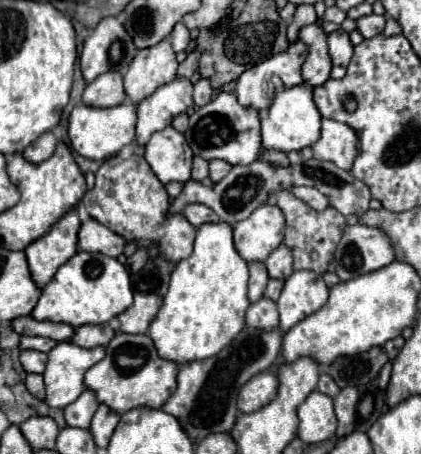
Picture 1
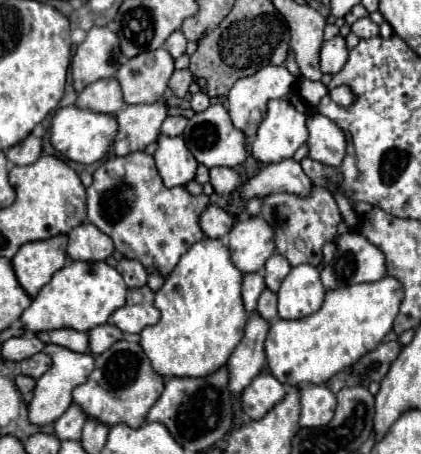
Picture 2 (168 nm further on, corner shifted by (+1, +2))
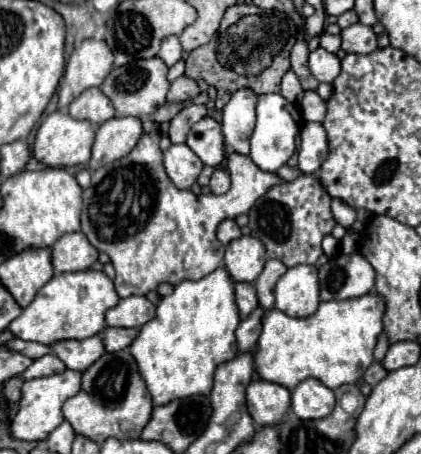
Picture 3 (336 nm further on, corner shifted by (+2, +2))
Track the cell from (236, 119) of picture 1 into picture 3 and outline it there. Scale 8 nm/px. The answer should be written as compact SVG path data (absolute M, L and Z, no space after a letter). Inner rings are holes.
M204 117L192 125L186 145L202 159L204 165L218 167L226 159L222 127L214 117Z

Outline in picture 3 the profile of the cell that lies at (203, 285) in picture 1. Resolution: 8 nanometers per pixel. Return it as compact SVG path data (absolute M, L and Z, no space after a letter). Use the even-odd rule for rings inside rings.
M224 267L198 281L186 279L168 297L162 297L156 307L156 317L140 329L130 345L130 353L138 363L154 405L166 405L176 397L208 395L216 367L238 355L238 323L240 313L236 309L234 281Z

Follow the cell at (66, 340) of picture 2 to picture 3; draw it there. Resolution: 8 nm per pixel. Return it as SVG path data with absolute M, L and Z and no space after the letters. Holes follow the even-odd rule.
M100 335L88 337L88 339L66 339L66 341L56 341L52 345L54 353L64 361L68 369L74 371L84 371L100 353L104 353L104 345L100 341Z

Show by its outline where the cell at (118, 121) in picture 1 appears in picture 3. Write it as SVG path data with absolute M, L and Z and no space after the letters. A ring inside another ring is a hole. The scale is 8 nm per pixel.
M54 111L50 113L42 125L38 127L36 133L36 143L34 143L34 157L50 167L72 167L80 163L88 163L92 157L92 145L96 139L96 127L90 121L80 121L70 117L68 113Z

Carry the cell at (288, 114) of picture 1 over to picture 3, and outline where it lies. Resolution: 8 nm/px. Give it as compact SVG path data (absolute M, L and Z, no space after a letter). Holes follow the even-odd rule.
M280 93L260 95L256 105L256 115L258 115L256 129L250 137L250 159L264 171L278 171L282 165L288 163L288 159L296 151L296 135L302 123L300 107L284 99Z

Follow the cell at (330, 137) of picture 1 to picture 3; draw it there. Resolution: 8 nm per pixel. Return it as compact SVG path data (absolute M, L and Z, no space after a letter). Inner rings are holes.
M304 123L302 129L302 153L298 151L298 169L302 173L316 173L328 157L328 137L322 123Z

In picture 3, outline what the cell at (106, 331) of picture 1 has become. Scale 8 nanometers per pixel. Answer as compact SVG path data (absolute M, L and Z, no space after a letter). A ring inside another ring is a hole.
M106 327L102 331L102 341L108 353L116 353L120 349L126 349L136 339L138 329L120 329L120 327Z

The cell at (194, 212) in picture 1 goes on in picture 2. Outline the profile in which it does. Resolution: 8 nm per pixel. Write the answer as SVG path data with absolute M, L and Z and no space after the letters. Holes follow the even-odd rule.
M209 205L203 213L201 213L201 229L205 231L207 237L211 239L221 239L223 235L227 235L233 227L233 217L223 211L219 205Z

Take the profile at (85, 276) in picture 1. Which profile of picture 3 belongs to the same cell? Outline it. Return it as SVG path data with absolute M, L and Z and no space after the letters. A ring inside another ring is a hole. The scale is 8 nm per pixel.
M76 271L76 273L58 273L54 275L34 297L34 301L10 323L14 337L24 341L38 341L52 345L62 339L86 339L98 335L106 327L104 315L110 307L116 307L120 301L114 281L104 271Z

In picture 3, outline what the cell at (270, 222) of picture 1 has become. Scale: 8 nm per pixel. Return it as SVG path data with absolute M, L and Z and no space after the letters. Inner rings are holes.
M242 235L228 245L224 265L234 281L254 283L264 269L266 249L256 235Z

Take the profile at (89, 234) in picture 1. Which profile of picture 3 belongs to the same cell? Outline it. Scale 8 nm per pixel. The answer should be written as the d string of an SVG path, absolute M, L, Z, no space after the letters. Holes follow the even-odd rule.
M82 231L66 233L52 245L52 265L56 273L84 271L98 261L98 249Z

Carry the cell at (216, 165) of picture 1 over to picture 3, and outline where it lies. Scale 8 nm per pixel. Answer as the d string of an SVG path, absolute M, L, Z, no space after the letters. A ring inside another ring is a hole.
M216 169L216 171L212 173L212 177L210 177L210 189L212 189L212 193L216 193L216 195L226 193L226 191L230 189L230 175L228 175L228 171Z

